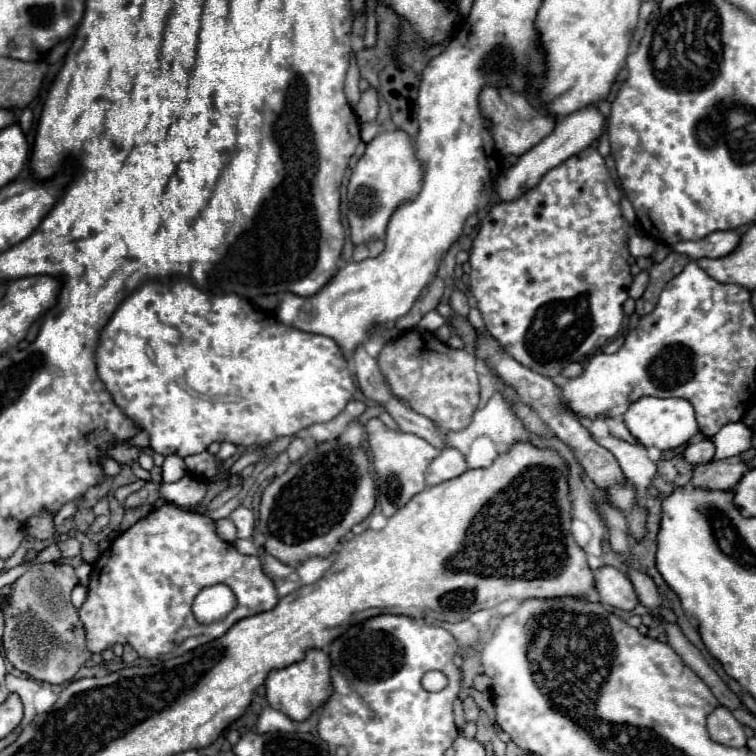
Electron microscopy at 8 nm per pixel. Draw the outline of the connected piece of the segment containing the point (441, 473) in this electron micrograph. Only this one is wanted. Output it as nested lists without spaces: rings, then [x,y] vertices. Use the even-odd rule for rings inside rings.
[[[446,446],[442,448],[442,452],[430,462],[428,466],[428,474],[426,474],[426,482],[430,486],[438,484],[438,482],[444,482],[444,480],[450,480],[450,478],[456,478],[458,474],[466,472],[468,470],[468,464],[466,464],[466,458],[460,450],[452,448],[452,446]]]

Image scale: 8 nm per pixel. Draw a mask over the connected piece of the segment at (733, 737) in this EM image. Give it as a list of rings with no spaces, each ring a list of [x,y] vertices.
[[[718,706],[708,716],[708,734],[710,734],[710,738],[714,738],[716,742],[720,742],[724,746],[734,746],[734,748],[746,746],[744,726],[724,706]]]

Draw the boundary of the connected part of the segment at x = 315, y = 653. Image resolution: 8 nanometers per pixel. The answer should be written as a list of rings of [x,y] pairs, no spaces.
[[[312,648],[300,662],[294,662],[282,670],[272,670],[266,678],[266,700],[272,708],[282,710],[296,722],[306,720],[322,702],[326,702],[332,694],[330,686],[330,658],[326,658],[324,650]]]

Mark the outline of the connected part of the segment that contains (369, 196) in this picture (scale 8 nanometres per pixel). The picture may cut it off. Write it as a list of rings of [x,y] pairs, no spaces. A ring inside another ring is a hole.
[[[384,130],[374,140],[366,144],[362,158],[352,170],[348,184],[350,198],[350,236],[352,242],[368,242],[374,238],[382,238],[394,210],[408,200],[414,200],[420,192],[424,178],[424,170],[420,160],[416,158],[416,148],[412,144],[412,136],[404,130]]]

